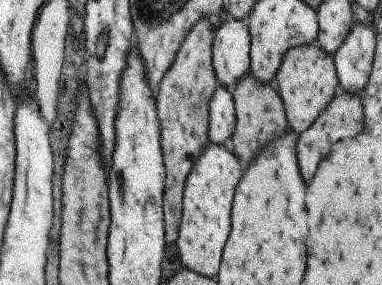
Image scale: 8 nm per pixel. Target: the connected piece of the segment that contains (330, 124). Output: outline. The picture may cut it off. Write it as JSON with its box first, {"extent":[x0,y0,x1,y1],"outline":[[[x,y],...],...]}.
{"extent":[294,91,362,184],"outline":[[[338,91],[338,94],[331,99],[330,104],[326,105],[325,110],[314,119],[314,124],[306,132],[298,134],[294,150],[296,150],[296,160],[298,160],[298,170],[300,170],[302,180],[306,184],[312,180],[318,162],[328,154],[328,150],[334,142],[338,142],[342,138],[358,136],[360,130],[362,130],[362,108],[360,108],[358,98],[350,96],[350,94],[344,94],[343,91]]]}

